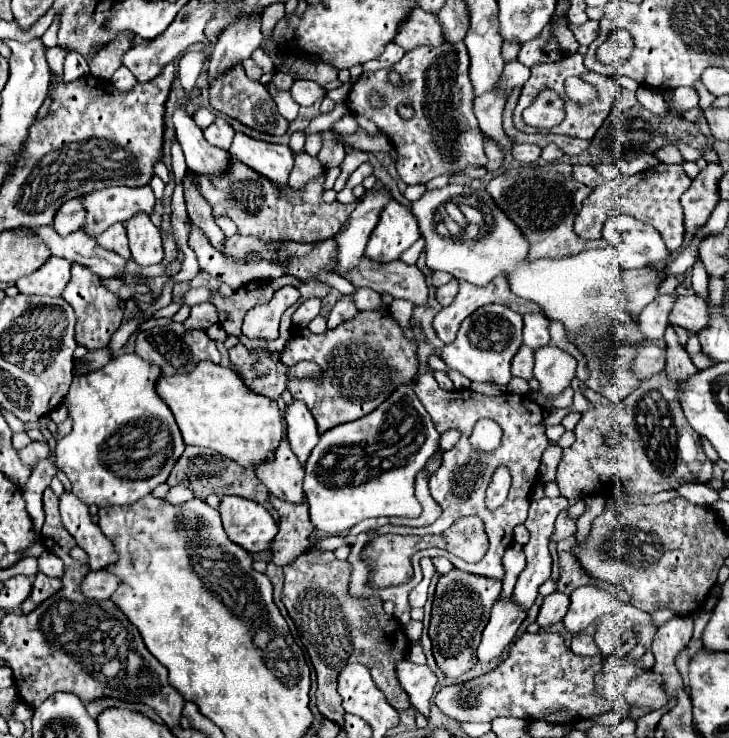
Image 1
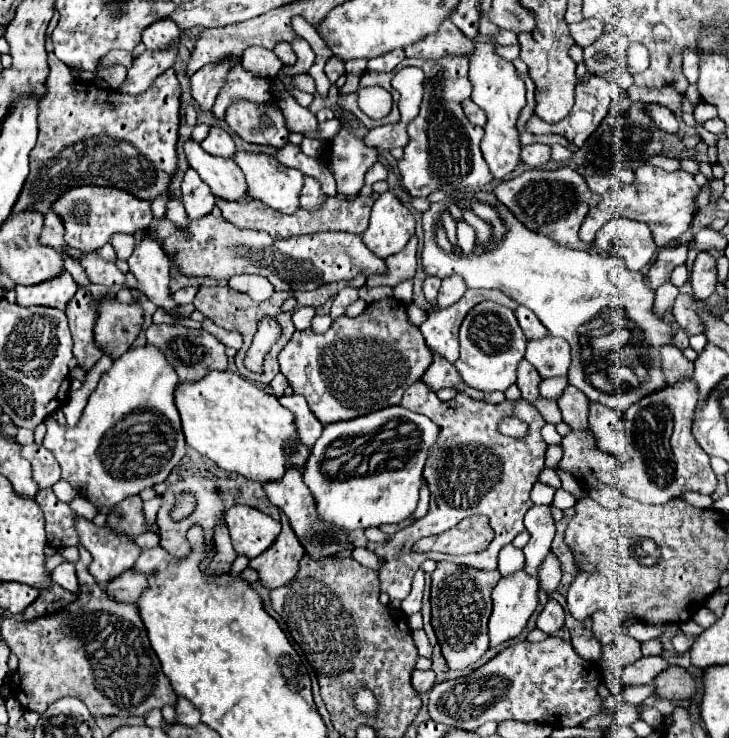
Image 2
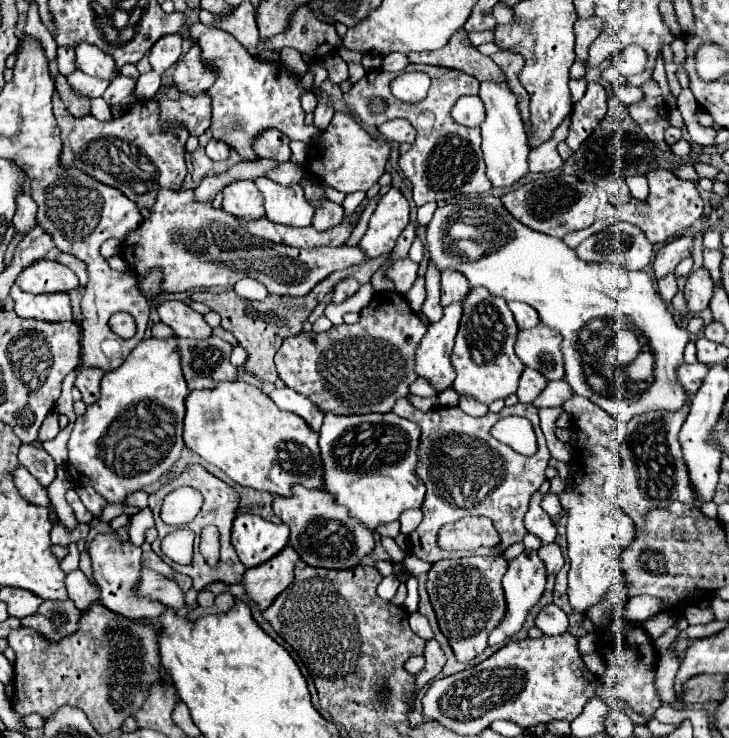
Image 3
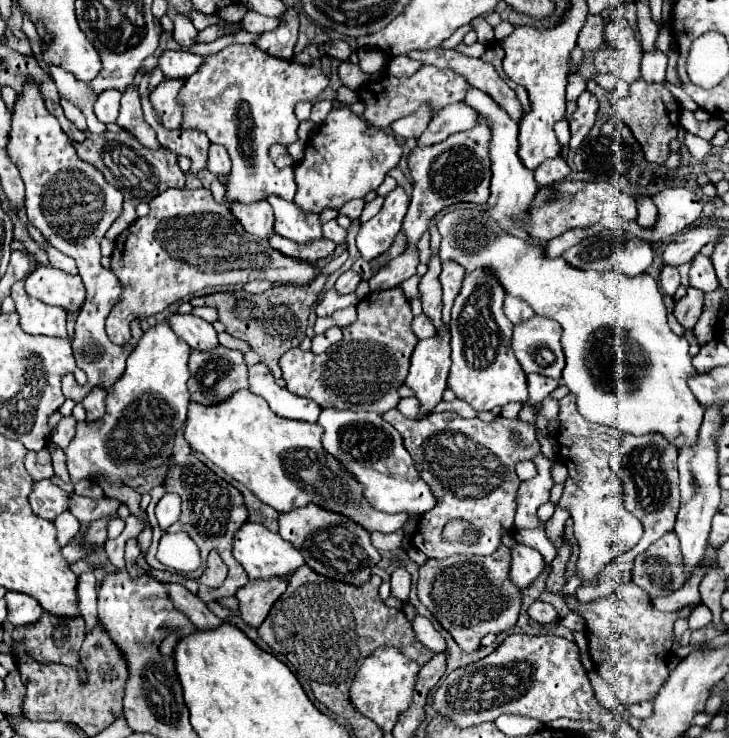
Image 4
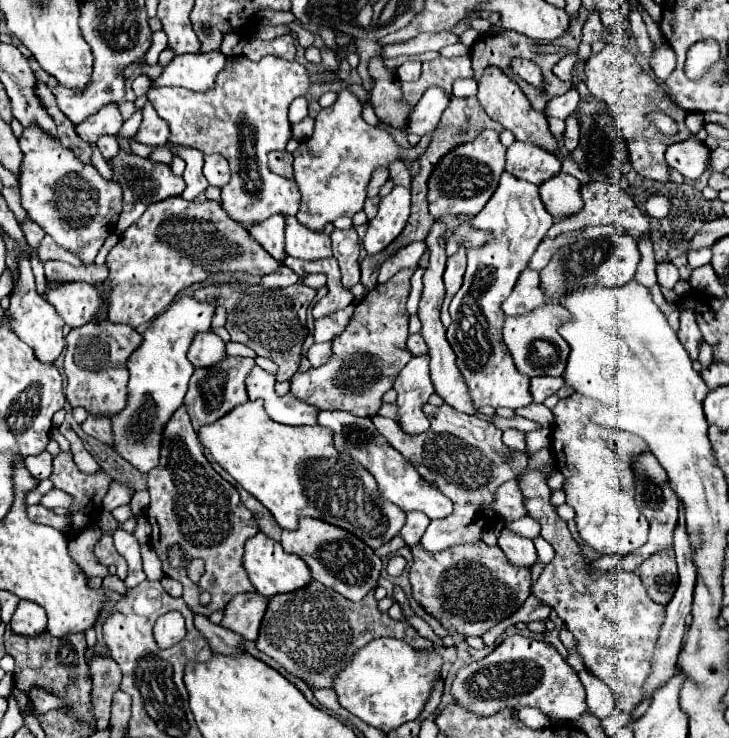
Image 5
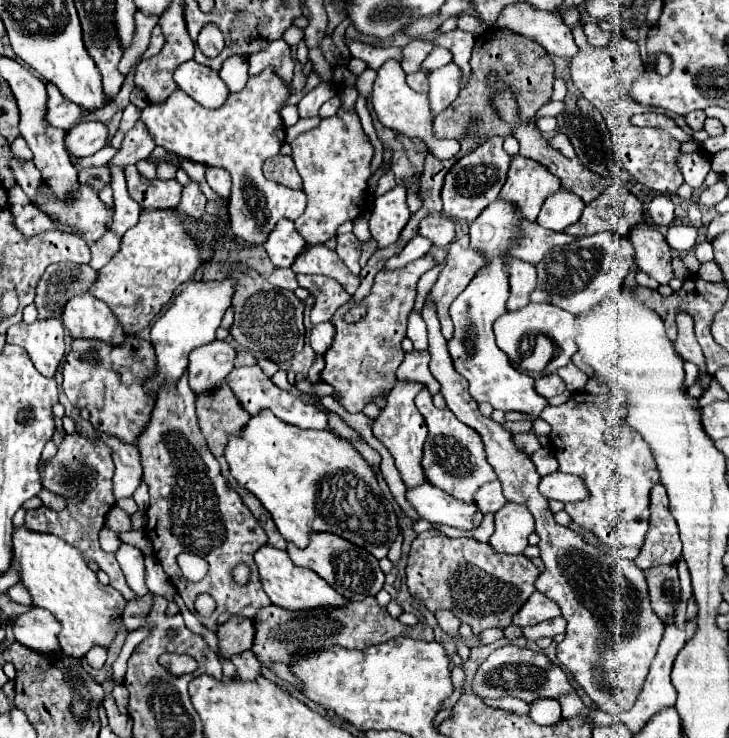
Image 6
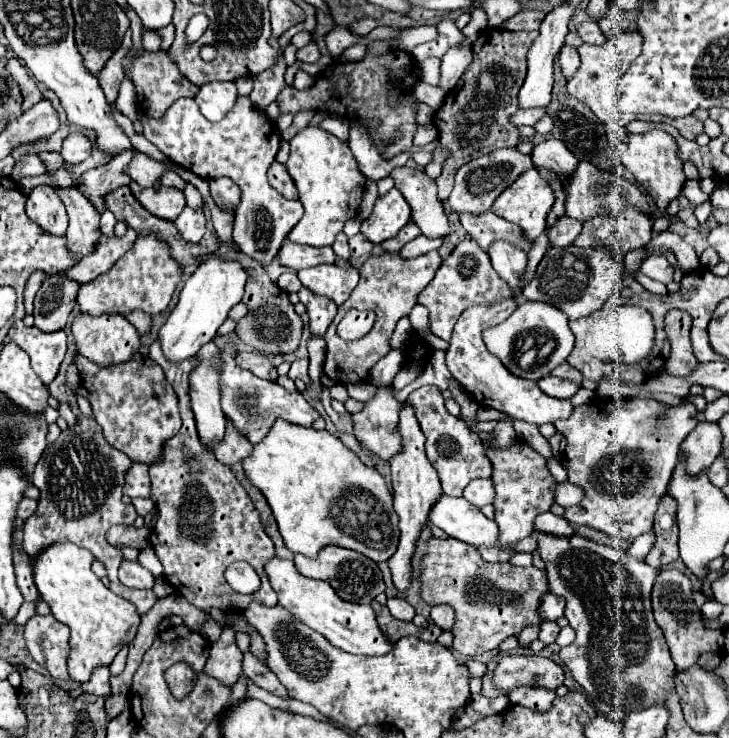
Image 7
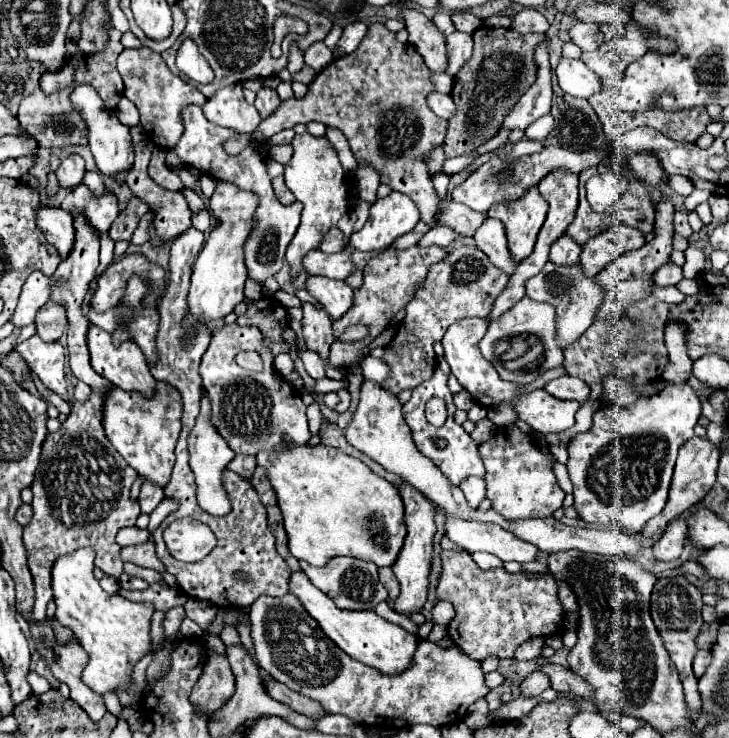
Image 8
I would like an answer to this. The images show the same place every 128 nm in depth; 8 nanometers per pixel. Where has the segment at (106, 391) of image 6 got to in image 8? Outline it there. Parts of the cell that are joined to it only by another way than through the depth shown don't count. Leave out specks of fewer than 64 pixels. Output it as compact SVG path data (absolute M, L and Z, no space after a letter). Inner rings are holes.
M158 384L154 398L144 398L136 392L112 388L104 404L104 432L118 454L146 480L164 488L174 464L174 446L180 434L182 400L170 384Z

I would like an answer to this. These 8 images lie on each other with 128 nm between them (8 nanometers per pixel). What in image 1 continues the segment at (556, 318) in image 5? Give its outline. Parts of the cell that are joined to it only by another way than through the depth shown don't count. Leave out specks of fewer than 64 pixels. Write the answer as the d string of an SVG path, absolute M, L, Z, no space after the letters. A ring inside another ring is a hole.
M552 344L536 348L534 376L540 380L540 390L546 396L558 396L564 388L570 386L570 380L576 376L576 358Z

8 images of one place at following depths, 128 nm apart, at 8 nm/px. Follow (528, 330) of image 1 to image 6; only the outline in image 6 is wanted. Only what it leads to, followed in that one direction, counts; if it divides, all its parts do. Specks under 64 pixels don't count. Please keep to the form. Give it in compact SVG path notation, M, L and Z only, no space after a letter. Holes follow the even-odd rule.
M508 260L508 282L510 282L510 300L508 310L518 310L530 300L530 292L536 286L536 268L524 260Z

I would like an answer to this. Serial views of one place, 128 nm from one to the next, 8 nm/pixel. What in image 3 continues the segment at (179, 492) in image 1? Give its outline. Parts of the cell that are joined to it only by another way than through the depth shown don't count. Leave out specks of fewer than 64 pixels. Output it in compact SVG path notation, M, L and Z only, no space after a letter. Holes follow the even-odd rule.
M144 508L142 512L138 512L131 517L129 523L129 536L131 542L135 546L141 546L145 542L146 530L155 526L152 512L148 508Z

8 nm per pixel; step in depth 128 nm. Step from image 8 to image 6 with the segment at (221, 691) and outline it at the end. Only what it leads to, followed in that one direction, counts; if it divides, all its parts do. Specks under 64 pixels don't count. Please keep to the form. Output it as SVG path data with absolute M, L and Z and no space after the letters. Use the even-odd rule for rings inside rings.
M232 616L218 628L218 650L224 660L252 648L252 620ZM176 653L163 654L160 658L160 664L164 664L164 668L168 668L168 672L174 676L192 673L198 667L197 662L192 657Z

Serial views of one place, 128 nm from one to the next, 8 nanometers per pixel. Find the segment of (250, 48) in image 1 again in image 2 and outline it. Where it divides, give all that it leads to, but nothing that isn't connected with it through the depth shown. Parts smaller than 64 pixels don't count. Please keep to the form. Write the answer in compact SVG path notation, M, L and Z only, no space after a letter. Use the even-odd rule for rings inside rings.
M224 60L222 64L210 64L204 66L202 70L198 70L194 76L192 76L192 100L200 106L202 112L208 112L216 100L216 94L220 90L220 86L224 84L224 76L228 74L228 70L240 60Z

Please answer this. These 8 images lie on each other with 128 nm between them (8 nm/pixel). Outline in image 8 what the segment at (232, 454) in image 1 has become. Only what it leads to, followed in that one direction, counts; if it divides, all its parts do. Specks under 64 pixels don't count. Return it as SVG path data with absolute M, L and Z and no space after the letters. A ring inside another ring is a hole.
M290 446L274 452L260 452L256 456L258 466L268 470L268 478L278 494L280 510L284 512L290 554L314 566L324 566L330 558L352 556L366 562L374 562L378 568L392 566L402 550L406 538L404 502L400 492L376 476L364 462L328 446Z

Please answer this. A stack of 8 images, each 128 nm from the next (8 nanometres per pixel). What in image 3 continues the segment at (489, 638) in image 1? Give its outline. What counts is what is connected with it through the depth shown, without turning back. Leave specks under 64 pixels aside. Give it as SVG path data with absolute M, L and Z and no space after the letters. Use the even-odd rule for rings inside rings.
M524 550L520 556L516 556L508 564L508 572L504 574L504 580L502 580L504 594L506 594L506 604L508 604L508 612L506 612L504 622L490 632L490 640L488 640L490 646L506 642L506 638L510 638L512 634L516 634L522 628L528 612L540 600L540 596L544 592L544 584L546 584L546 566L540 560L540 556L538 556L536 550Z

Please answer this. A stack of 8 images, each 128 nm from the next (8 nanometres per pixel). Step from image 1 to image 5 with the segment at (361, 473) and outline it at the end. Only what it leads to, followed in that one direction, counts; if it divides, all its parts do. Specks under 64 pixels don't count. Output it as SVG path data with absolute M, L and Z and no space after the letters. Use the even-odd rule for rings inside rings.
M322 410L318 416L318 424L326 426L334 432L334 442L336 442L336 448L340 452L348 452L356 462L364 464L364 468L376 478L376 482L380 486L380 494L384 500L394 502L404 512L420 510L430 520L444 518L444 516L450 516L454 512L452 500L448 500L438 488L432 488L432 484L428 484L428 480L424 480L416 472L416 468L412 468L412 464L408 460L404 460L404 456L398 450L388 446L388 442L376 432L370 418L358 418L354 414L338 412L338 410L332 410L332 412Z

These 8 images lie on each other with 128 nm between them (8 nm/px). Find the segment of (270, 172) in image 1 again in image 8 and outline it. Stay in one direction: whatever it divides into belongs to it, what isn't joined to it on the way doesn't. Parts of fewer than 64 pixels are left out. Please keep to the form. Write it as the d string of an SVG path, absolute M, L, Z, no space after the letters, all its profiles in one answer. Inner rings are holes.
M308 276L308 292L318 302L324 304L332 320L342 318L354 300L354 292L346 282L324 278L324 276Z

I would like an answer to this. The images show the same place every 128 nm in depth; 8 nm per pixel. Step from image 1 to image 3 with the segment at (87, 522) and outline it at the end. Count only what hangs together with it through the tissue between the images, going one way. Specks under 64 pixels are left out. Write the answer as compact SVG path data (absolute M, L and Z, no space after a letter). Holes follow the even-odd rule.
M112 532L112 534L98 534L96 540L90 544L88 554L92 558L94 580L100 586L100 604L104 604L104 608L128 620L154 620L166 610L160 602L138 598L136 594L140 582L140 556L142 556L140 548L132 546L130 542L120 542Z

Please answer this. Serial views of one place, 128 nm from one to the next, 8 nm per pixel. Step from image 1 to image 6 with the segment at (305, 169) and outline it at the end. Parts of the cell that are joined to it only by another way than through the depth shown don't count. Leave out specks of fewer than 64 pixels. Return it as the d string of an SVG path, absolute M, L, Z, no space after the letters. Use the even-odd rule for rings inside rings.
M338 234L336 236L336 242L338 242L338 256L340 260L350 268L352 274L360 274L360 250L362 250L362 244L358 242L358 238L354 234Z

